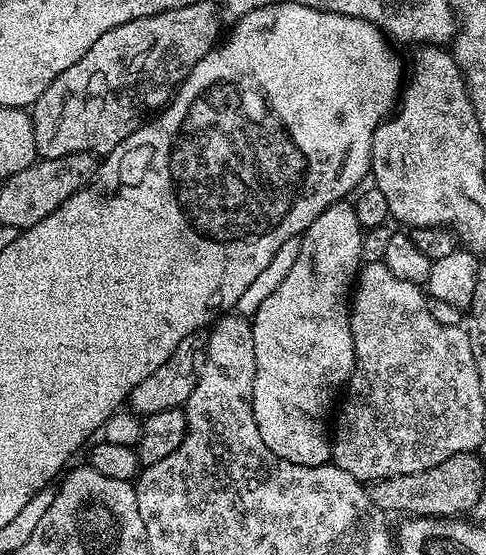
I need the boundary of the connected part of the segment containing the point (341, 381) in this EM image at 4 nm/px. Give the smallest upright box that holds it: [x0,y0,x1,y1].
[252,200,364,466]

